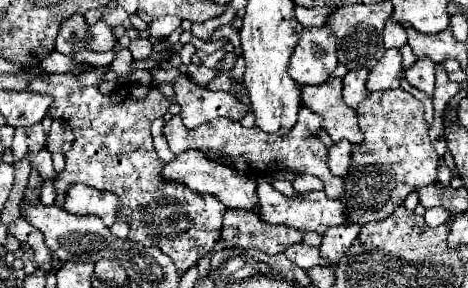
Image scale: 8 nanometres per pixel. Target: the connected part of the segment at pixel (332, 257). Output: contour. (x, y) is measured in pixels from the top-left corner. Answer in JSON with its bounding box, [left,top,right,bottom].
[319,223,361,263]

